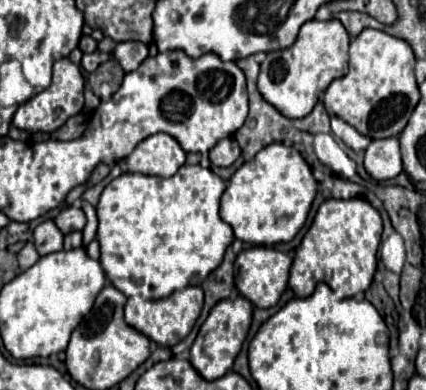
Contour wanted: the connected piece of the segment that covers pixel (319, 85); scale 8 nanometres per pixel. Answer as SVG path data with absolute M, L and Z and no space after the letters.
M307 21L301 25L299 37L291 47L267 53L267 59L261 63L257 89L275 109L281 109L285 117L301 119L311 113L319 95L331 85L331 81L347 73L347 49L349 35L341 21Z

